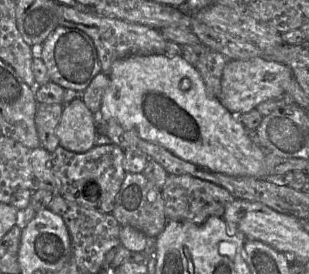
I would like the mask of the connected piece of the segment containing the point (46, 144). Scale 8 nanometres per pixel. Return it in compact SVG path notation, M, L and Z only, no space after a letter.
M38 103L35 123L41 147L52 153L60 144L56 127L63 111L61 104Z

